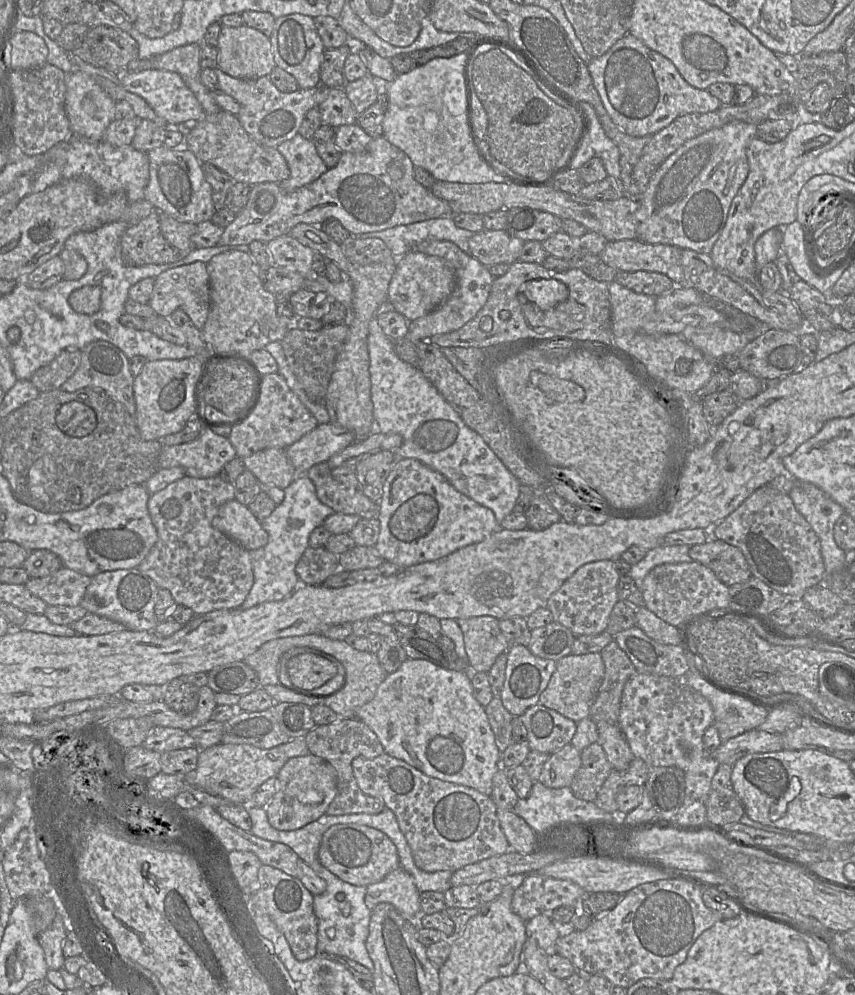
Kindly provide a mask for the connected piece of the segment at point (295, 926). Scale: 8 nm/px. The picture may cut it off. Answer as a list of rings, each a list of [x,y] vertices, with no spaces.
[[[262,864],[258,870],[258,890],[251,898],[256,908],[267,914],[283,933],[298,961],[306,961],[317,954],[318,920],[313,908],[314,896],[298,878]]]

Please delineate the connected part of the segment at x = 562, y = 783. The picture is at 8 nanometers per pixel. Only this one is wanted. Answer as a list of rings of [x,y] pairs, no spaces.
[[[569,743],[549,756],[539,780],[549,788],[570,787],[580,766],[581,752]]]

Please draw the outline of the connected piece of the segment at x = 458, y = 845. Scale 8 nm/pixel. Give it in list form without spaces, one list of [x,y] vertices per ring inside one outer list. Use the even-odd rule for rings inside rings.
[[[386,753],[373,759],[357,757],[352,769],[360,790],[384,801],[397,818],[415,865],[425,872],[451,871],[507,853],[509,842],[490,796],[473,788],[429,777]]]

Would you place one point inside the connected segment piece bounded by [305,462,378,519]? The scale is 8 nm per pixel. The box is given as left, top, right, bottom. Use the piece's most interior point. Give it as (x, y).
(338, 488)

